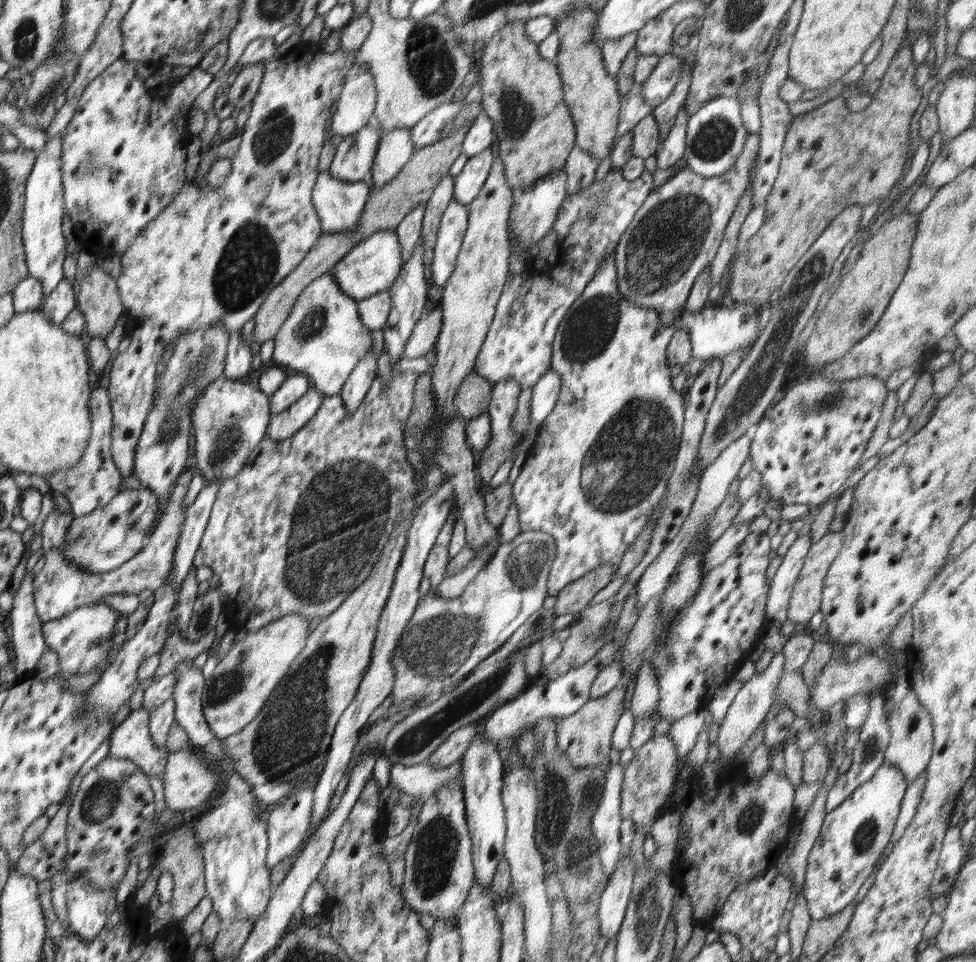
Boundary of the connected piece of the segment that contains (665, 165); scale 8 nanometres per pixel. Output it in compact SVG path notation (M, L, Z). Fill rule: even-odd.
M682 106L680 113L676 116L676 121L668 134L662 150L658 151L656 157L658 169L668 169L683 160L686 142L686 126L690 117L686 113L685 106Z

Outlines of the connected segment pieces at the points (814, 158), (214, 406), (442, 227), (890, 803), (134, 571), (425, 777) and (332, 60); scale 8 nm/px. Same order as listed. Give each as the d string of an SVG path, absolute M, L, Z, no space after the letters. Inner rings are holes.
M911 46L900 47L880 79L881 85L872 96L872 102L862 112L851 112L846 100L838 96L807 114L793 118L781 151L776 181L764 202L764 222L741 248L740 254L737 251L729 260L724 278L725 304L751 302L755 306L762 306L768 302L772 292L783 284L790 269L806 255L810 246L840 212L852 205L864 207L881 201L882 197L886 198L890 194L896 182L905 177L908 172L906 168L910 169L906 167L911 145L910 126L922 98L921 88L913 80L916 69Z
M222 375L202 391L191 417L198 447L194 454L196 470L201 472L206 482L219 480L222 485L242 470L250 453L265 437L272 412L269 395L265 392Z
M454 198L441 216L432 263L433 280L438 286L444 286L454 272L467 229L468 217L468 206L460 204Z
M884 762L870 780L861 784L840 806L826 813L820 836L807 858L803 889L796 888L796 894L804 895L812 919L836 915L854 900L891 839L907 785L904 773Z
M185 468L185 471L178 477L173 484L171 497L168 499L165 511L163 512L156 530L148 538L147 544L133 556L128 563L108 572L87 572L73 564L71 560L65 558L63 554L63 544L65 543L66 533L69 531L70 523L73 522L75 515L62 513L54 508L48 514L41 529L42 547L39 555L46 557L46 562L40 573L34 577L34 604L36 615L42 622L61 619L62 616L69 615L70 612L86 606L92 606L102 602L106 595L117 594L140 594L146 589L156 591L160 586L166 584L173 567L173 558L177 540L181 531L182 523L185 521L185 511L182 511L182 501L188 486L192 480L192 474Z
M460 761L444 768L427 762L410 766L395 763L390 768L389 784L414 797L427 799L430 794L449 782L463 784Z
M339 48L331 53L316 54L316 56L312 56L310 62L308 60L306 62L292 60L292 56L286 58L286 60L284 58L266 59L262 80L256 96L251 101L252 110L246 126L244 126L242 138L240 138L242 140L240 148L234 154L234 157L231 158L230 175L228 175L226 183L222 187L210 188L205 183L197 185L193 181L186 180L186 185L182 187L181 192L178 193L173 202L159 213L154 222L147 224L145 230L134 239L132 247L124 255L120 255L121 273L118 276L118 284L127 310L128 320L130 321L130 329L128 331L130 342L128 348L122 354L117 355L114 362L112 362L108 393L109 399L112 400L113 411L112 455L117 463L117 467L121 471L122 478L130 478L130 476L134 475L135 453L137 452L141 432L145 428L146 419L152 410L153 395L157 391L157 378L161 370L162 353L165 346L167 344L175 345L182 338L182 335L192 332L202 325L222 323L222 326L230 333L232 331L239 331L248 320L255 318L255 314L265 298L270 294L270 291L277 284L280 284L282 279L285 279L302 262L302 259L314 247L314 244L321 236L321 220L316 214L315 206L311 201L312 191L316 184L316 178L319 176L317 168L319 166L319 156L325 148L326 123L330 122L330 118L333 115L332 106L338 103L345 76L355 64L355 54L356 51L346 52L344 49ZM134 306L140 306L144 310L136 312ZM134 314L140 314L142 318L134 320Z

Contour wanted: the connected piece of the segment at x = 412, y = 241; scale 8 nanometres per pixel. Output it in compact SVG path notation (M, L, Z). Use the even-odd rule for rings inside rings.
M420 202L419 205L409 212L397 226L395 230L398 235L398 245L400 245L400 253L402 253L402 266L408 262L408 259L418 243L421 236L421 226L423 216L427 207L426 202Z

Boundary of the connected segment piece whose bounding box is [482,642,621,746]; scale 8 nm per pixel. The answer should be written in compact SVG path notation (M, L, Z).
M610 642L602 647L586 664L566 671L554 680L541 680L528 685L517 697L492 711L483 720L482 726L486 739L497 746L501 740L512 738L520 729L536 724L536 721L540 718L566 718L566 716L572 716L582 708L583 704L589 701L591 682L597 677L597 674L604 670L604 666L608 667L610 664L619 663L619 660L621 660L621 657L618 653L618 645Z

